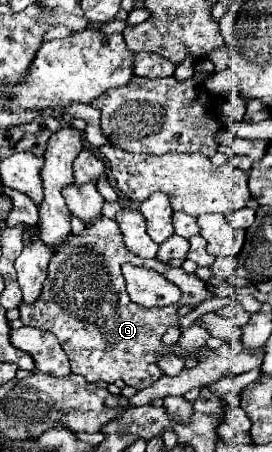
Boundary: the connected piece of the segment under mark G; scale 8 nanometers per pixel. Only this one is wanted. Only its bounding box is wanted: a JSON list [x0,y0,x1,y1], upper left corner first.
[18,216,212,390]

